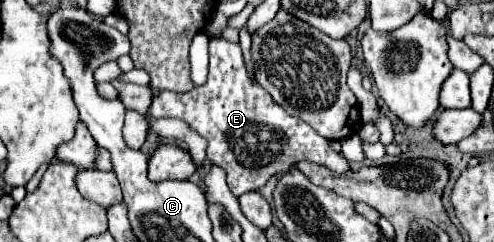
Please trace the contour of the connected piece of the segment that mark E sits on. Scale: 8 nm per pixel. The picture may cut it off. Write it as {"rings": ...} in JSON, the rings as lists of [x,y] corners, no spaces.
{"rings":[[[211,38],[209,42],[209,78],[203,86],[195,86],[185,94],[157,92],[153,94],[149,112],[147,142],[161,144],[161,136],[151,130],[151,120],[179,118],[201,138],[207,140],[207,158],[211,164],[221,166],[227,172],[227,184],[235,196],[243,192],[259,190],[269,176],[289,170],[297,160],[309,160],[321,164],[337,174],[351,172],[349,162],[341,152],[331,148],[331,142],[319,136],[309,124],[289,116],[279,104],[273,102],[263,86],[251,80],[245,58],[239,44],[223,38]]]}

